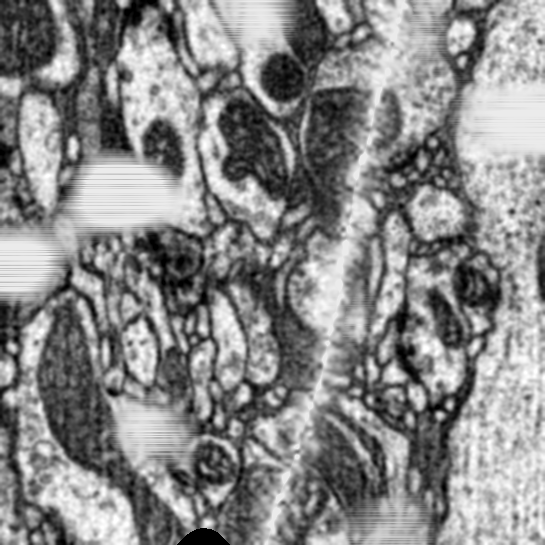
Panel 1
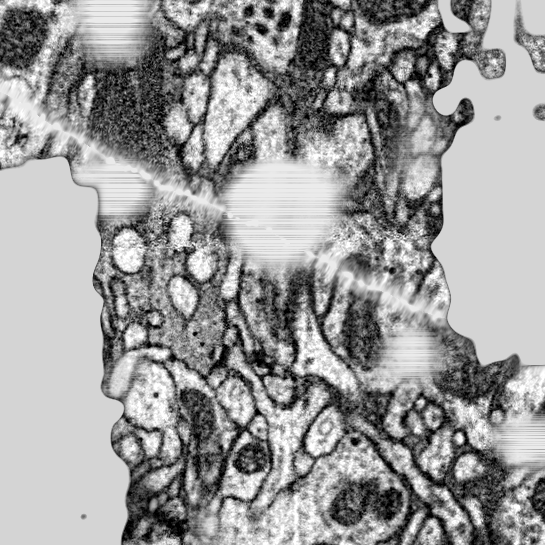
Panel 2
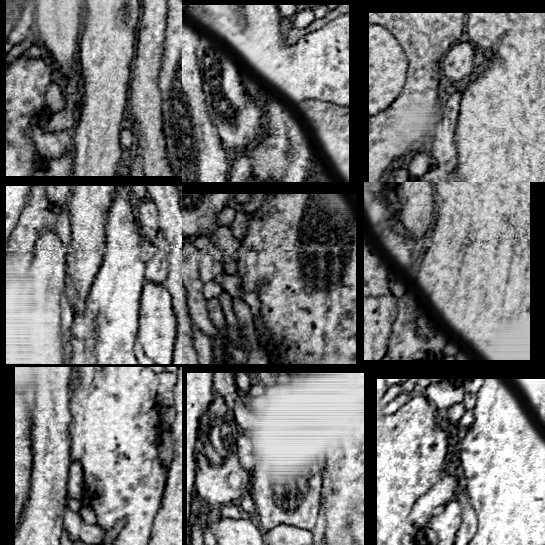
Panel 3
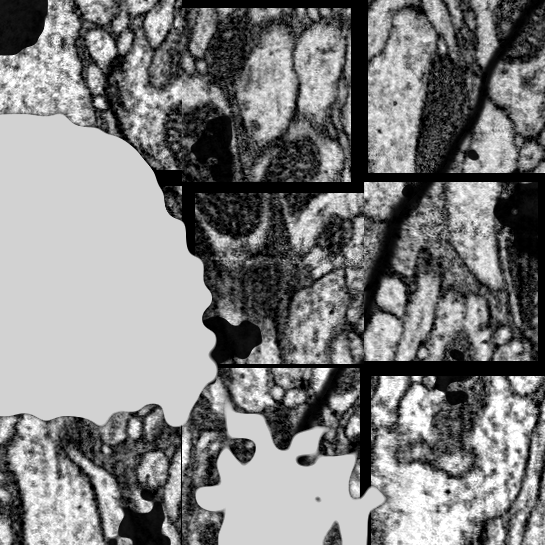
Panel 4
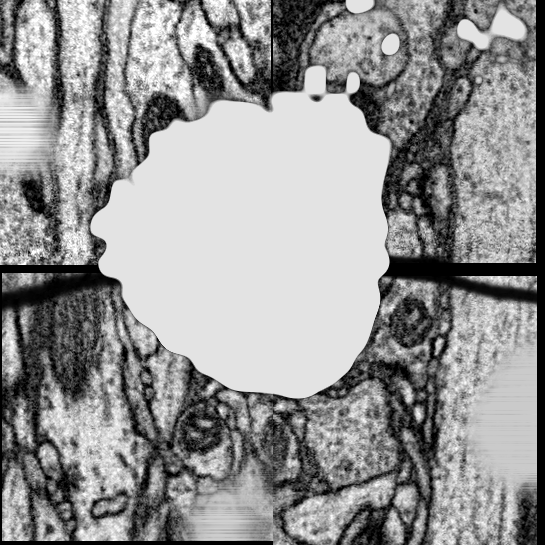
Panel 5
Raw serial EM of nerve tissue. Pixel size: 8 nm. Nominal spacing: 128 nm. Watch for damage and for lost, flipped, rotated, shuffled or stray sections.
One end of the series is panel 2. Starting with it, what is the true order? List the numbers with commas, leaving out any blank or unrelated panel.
2, 4, 1, 5, 3

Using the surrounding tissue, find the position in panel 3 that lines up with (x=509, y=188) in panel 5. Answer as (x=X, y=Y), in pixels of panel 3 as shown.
(x=489, y=182)

